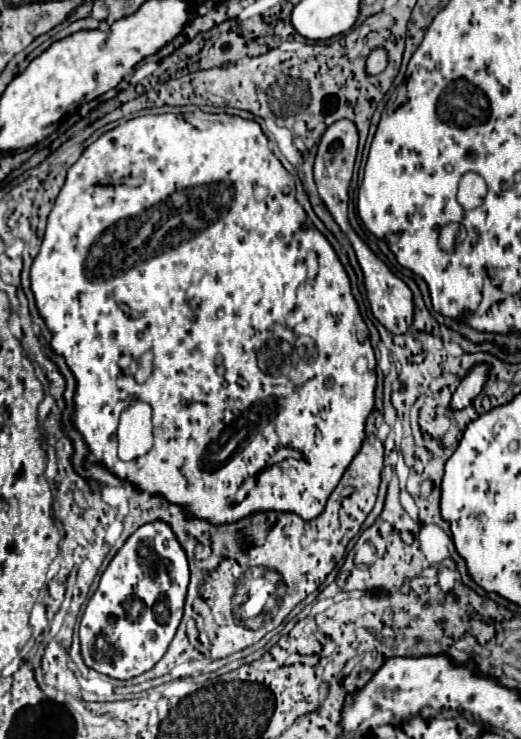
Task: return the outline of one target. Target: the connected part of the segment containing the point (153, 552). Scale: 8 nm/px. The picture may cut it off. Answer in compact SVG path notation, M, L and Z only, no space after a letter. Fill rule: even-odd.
M152 522L140 526L108 564L101 576L100 586L90 598L88 608L80 620L80 654L84 664L116 680L130 680L150 670L167 651L181 622L188 578L190 570L186 554L176 542L176 536L168 524ZM118 582L122 582L120 598L116 590ZM122 600L130 603L125 618L121 620L118 618L124 614ZM162 614L168 614L168 618L160 619ZM112 620L116 620L113 628L108 628L105 633L108 642L92 636L92 626L110 626Z

